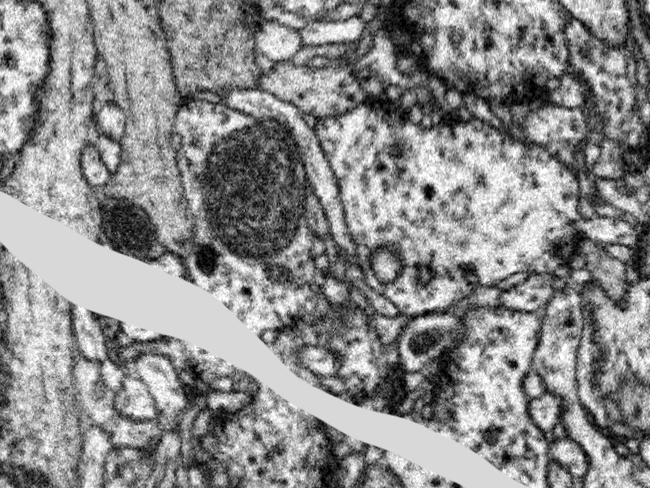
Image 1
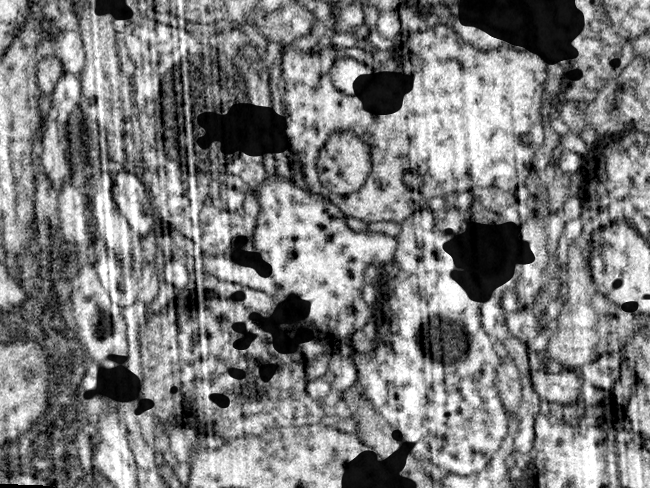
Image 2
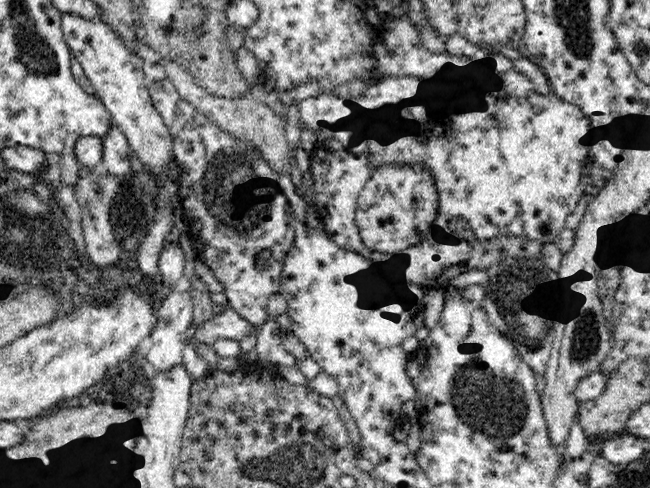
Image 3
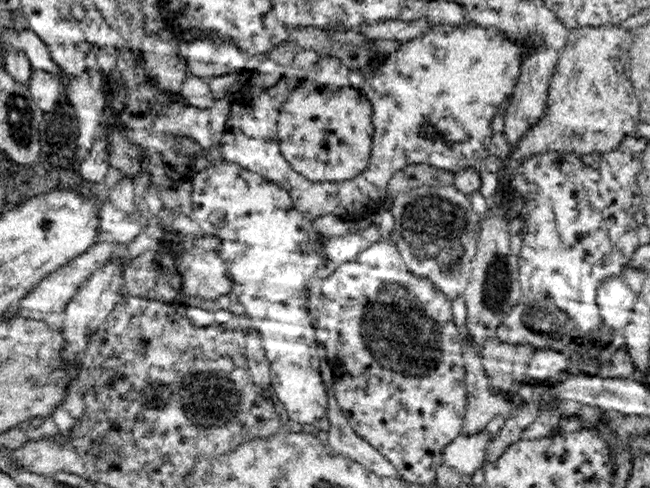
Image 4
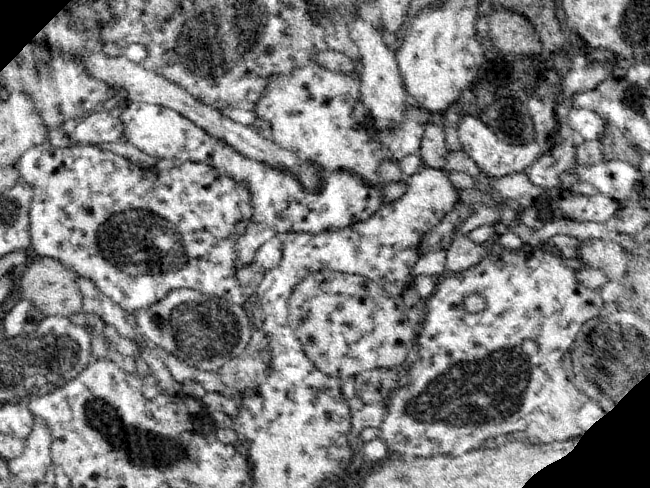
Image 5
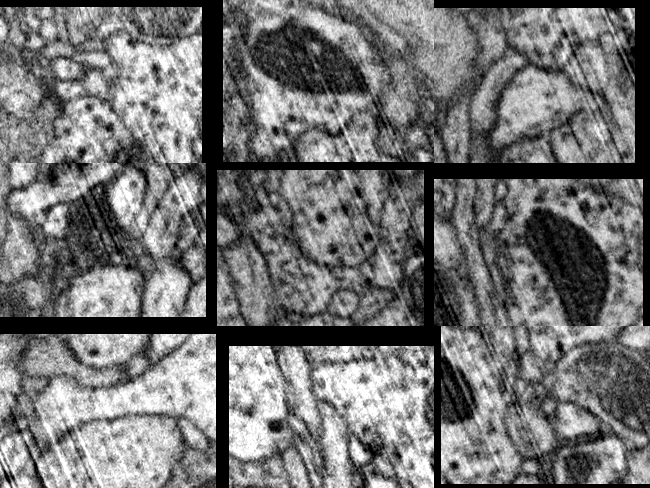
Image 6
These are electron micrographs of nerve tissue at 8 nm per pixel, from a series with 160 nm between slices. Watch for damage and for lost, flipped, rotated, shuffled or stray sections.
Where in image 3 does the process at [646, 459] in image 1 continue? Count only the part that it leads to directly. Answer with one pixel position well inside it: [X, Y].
[645, 422]

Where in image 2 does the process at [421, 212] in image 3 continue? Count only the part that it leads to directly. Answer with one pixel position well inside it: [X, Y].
[345, 163]

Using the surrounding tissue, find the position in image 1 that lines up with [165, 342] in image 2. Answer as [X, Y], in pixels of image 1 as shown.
[208, 447]

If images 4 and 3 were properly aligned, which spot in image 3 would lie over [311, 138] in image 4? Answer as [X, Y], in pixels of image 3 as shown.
[393, 205]

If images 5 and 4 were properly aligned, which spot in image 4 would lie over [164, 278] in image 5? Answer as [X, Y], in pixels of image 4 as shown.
[414, 287]

